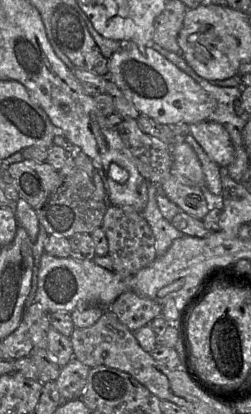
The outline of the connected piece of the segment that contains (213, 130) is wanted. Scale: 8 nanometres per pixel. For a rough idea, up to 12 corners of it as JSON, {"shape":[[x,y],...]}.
{"shape":[[214,121],[190,124],[190,135],[221,167],[234,159],[228,132]]}

